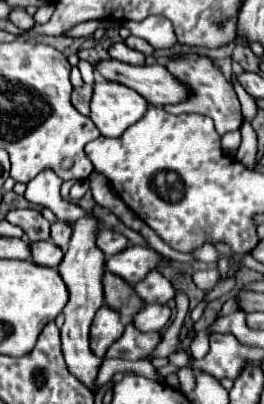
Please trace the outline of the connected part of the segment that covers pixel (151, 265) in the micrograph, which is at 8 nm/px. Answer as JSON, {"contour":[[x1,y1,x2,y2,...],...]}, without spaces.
{"contour":[[129,245,129,249,123,249,121,253,107,257,105,269,117,273,117,277,125,279,127,283,137,283,151,269,157,269,157,263,159,263,159,255,155,251]]}

